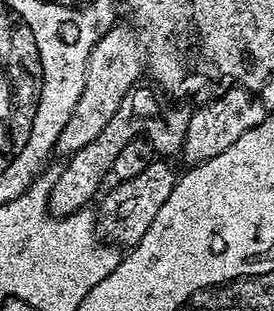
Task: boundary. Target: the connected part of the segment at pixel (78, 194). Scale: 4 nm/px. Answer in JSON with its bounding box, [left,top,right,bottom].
[48,86,190,217]

